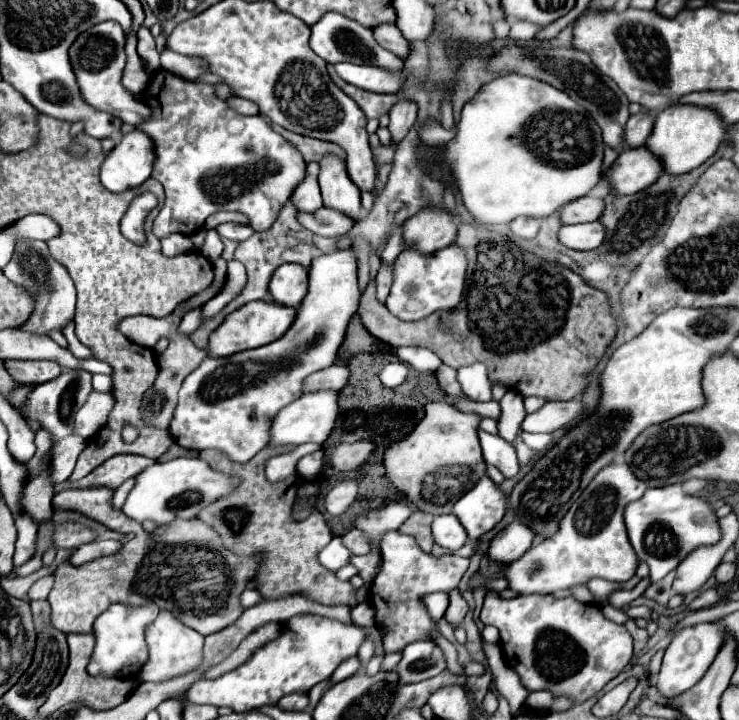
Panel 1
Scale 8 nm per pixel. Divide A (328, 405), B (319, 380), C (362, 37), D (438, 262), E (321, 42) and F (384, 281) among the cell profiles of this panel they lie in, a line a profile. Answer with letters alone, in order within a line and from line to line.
A
B
C E
D
F

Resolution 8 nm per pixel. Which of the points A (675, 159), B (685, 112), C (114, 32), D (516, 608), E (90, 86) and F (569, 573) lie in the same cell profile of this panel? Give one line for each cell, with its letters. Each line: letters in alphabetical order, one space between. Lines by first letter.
A B
C E
D
F

